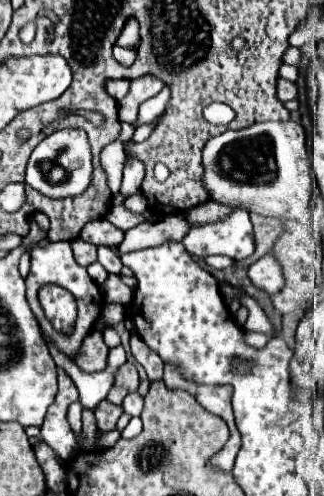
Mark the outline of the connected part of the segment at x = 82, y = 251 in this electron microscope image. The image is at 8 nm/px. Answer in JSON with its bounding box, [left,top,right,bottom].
[70,238,98,267]

